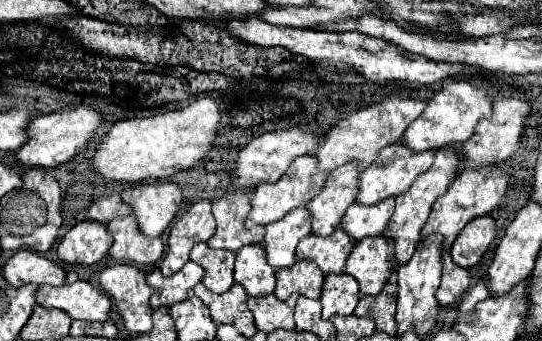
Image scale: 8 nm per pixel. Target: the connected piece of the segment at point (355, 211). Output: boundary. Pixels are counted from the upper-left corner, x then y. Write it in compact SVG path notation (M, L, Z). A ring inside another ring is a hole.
M395 198L377 202L377 206L357 206L355 202L347 208L341 228L355 240L365 236L379 236L385 230L385 222L389 222L389 214L393 214L393 202Z

